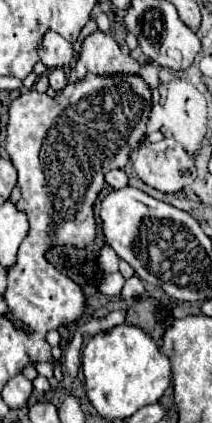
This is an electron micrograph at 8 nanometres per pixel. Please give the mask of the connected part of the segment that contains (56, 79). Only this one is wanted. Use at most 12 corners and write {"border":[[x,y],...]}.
{"border":[[49,69],[49,83],[55,91],[67,85],[63,69]]}

